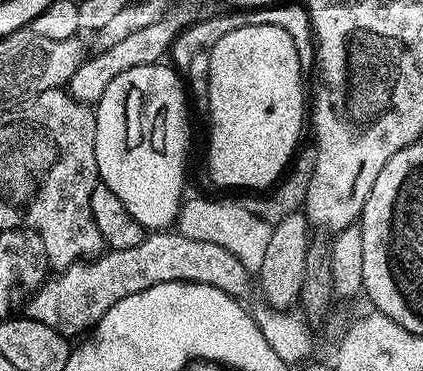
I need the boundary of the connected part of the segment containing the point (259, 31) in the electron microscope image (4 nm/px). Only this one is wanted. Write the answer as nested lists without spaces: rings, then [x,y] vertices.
[[[240,26],[240,30],[231,30],[229,34],[224,34],[224,38],[220,38],[220,42],[216,42],[216,46],[212,46],[210,78],[206,82],[206,100],[208,105],[210,104],[210,176],[220,187],[266,190],[287,171],[299,147],[298,139],[302,136],[302,115],[305,112],[307,115],[308,112],[308,100],[306,104],[302,84],[304,84],[304,78],[300,74],[300,58],[296,58],[296,42],[292,42],[288,30],[280,30],[280,26]]]

